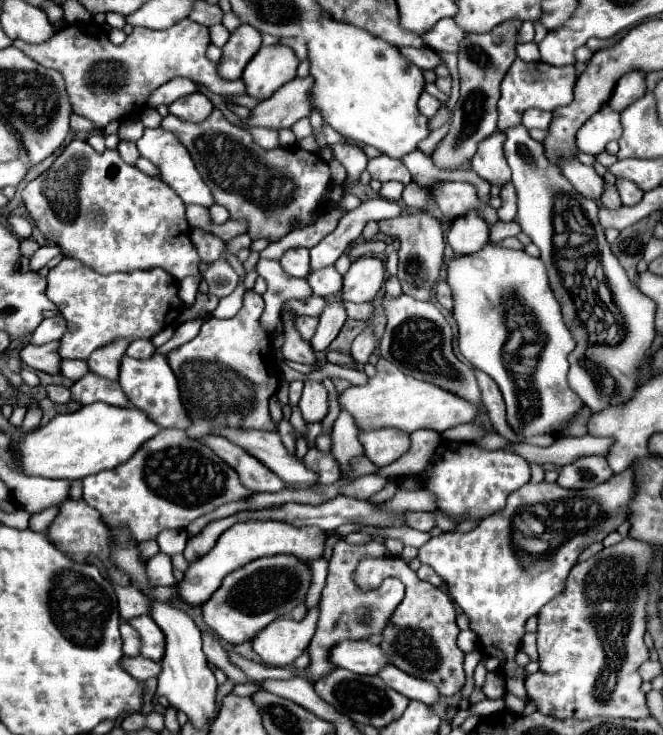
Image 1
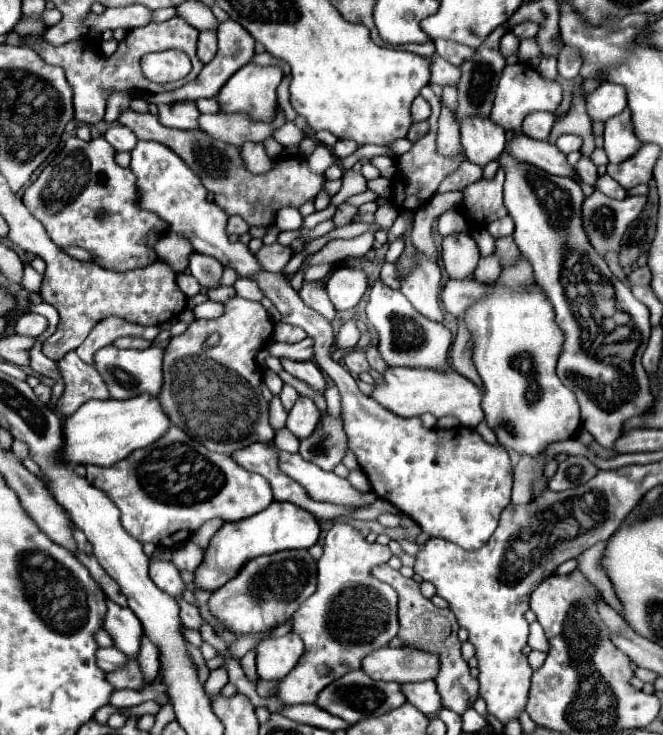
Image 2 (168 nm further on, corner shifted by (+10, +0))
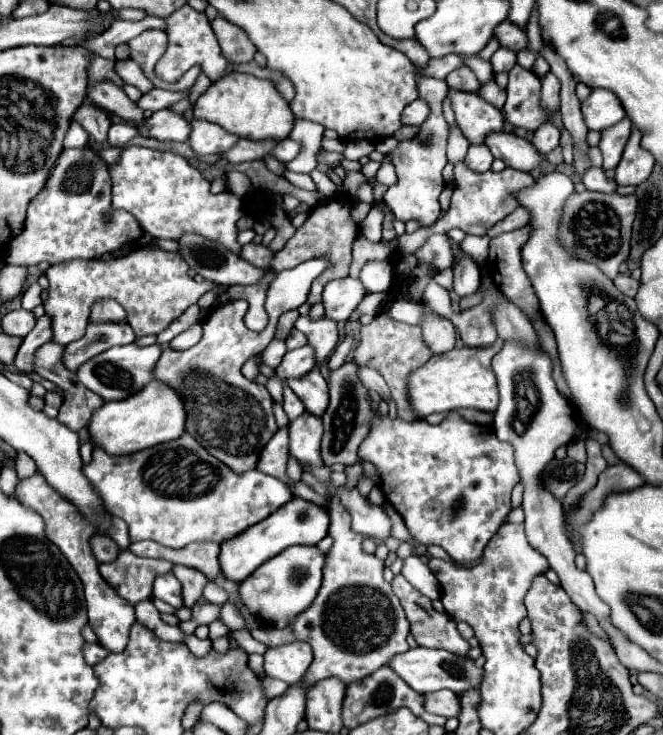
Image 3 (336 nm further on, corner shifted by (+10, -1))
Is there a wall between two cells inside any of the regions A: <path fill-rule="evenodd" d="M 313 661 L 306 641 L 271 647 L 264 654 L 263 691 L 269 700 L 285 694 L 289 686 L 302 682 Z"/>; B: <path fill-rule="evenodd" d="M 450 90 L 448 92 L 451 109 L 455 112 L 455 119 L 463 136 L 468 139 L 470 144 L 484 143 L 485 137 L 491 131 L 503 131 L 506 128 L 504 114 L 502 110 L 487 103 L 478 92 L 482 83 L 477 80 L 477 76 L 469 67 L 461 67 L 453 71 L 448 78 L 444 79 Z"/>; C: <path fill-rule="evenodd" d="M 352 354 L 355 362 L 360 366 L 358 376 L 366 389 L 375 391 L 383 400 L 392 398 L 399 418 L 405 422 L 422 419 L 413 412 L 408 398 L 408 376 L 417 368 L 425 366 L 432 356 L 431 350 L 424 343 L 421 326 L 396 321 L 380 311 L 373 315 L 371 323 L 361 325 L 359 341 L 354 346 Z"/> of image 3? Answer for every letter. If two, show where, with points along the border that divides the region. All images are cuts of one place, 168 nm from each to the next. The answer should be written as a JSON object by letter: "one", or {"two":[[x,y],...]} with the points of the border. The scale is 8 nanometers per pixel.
{"A":{"two":[[263,676],[279,678],[289,685]]},"B":{"two":[[450,89],[453,87],[460,90],[477,92]]},"C":{"two":[[360,366],[370,366],[375,369],[382,376],[391,397]]}}

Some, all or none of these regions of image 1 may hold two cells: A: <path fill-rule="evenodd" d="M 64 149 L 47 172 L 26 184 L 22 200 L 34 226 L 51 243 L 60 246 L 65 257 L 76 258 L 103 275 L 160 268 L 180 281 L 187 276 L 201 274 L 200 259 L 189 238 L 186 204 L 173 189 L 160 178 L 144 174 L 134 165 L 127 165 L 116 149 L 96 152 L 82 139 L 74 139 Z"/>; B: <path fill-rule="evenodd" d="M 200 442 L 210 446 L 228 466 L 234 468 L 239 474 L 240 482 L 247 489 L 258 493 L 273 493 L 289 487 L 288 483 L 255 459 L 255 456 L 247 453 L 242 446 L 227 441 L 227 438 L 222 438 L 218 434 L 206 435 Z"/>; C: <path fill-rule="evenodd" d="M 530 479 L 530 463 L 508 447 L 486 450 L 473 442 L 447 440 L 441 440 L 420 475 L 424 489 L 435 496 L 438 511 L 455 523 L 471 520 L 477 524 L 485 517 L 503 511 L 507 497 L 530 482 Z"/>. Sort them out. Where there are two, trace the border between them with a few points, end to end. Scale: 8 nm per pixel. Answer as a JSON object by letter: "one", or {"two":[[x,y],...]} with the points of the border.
{"A":"one","B":"one","C":"one"}

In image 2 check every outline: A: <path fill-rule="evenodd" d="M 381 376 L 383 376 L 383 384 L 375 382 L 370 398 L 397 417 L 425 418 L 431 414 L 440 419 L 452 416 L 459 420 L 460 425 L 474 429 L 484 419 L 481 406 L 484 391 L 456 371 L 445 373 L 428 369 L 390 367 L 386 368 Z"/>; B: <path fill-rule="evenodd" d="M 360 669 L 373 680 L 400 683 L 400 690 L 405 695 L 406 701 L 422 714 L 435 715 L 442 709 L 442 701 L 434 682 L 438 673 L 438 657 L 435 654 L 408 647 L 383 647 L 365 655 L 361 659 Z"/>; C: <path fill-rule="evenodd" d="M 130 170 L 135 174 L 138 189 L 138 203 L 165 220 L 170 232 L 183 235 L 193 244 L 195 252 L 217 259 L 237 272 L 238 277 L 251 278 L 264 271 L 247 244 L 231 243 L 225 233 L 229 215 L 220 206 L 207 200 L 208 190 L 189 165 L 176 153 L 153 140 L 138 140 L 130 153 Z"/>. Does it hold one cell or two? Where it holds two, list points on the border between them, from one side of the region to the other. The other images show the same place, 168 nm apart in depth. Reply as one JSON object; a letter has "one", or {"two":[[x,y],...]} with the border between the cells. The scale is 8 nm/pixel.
{"A":"one","B":{"two":[[433,679],[402,681],[400,683]]},"C":"one"}

